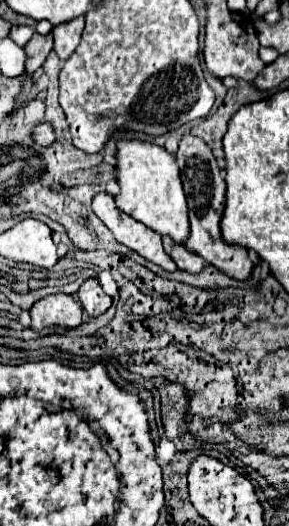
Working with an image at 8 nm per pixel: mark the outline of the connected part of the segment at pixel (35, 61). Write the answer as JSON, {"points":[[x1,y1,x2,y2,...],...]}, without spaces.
{"points":[[33,34,33,38,31,38,23,48,25,48,25,56,27,56,27,60,25,60,25,70,27,70,29,74,35,74,35,72,43,66,47,54,49,54,51,48,53,48,53,34,47,34,47,36]]}

